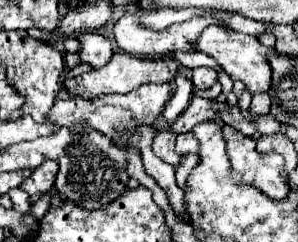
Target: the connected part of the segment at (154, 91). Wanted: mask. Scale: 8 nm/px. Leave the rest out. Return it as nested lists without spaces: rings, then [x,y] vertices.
[[[142,84],[140,88],[128,92],[128,94],[116,94],[116,96],[98,96],[94,98],[96,106],[102,104],[114,104],[130,110],[134,114],[136,124],[154,124],[158,122],[166,102],[170,100],[174,88],[172,84]]]

